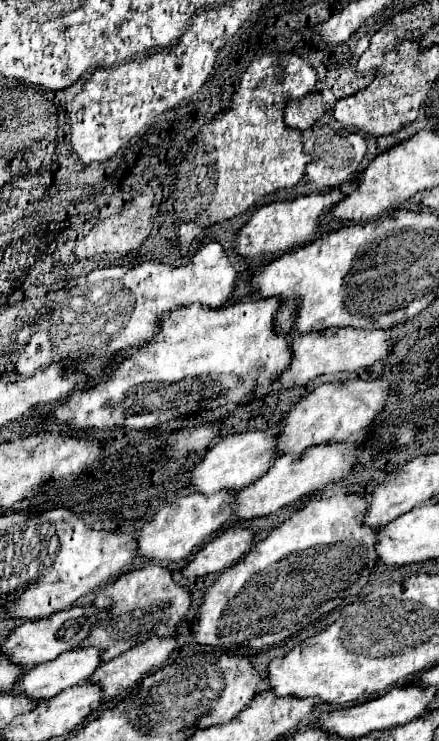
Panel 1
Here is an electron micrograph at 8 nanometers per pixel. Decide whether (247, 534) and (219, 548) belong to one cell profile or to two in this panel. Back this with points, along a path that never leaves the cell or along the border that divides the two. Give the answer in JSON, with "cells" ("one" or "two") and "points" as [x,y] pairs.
{"cells":"one","points":[[233,539]]}

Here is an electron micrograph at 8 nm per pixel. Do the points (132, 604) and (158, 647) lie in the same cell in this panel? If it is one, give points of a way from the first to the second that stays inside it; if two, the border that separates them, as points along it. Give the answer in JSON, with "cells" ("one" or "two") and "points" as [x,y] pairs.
{"cells":"two","points":[[104,661],[120,656],[123,652],[133,648],[133,646],[147,641],[151,636],[163,637],[174,633]]}

